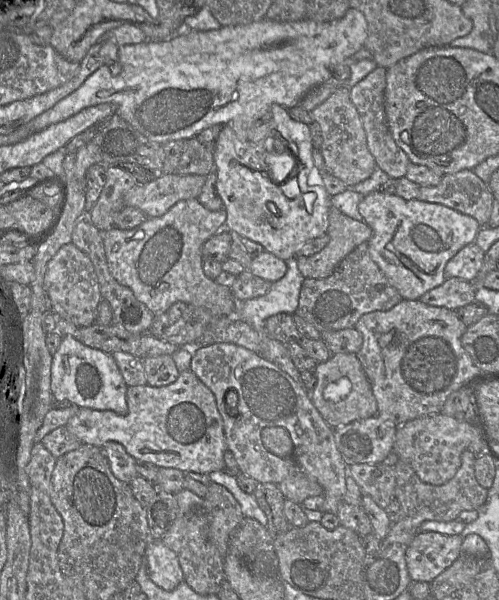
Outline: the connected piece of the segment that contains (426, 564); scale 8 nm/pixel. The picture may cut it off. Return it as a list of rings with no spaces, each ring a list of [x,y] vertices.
[[[419,532],[406,550],[406,565],[412,582],[428,582],[460,556],[463,537],[439,532]]]

